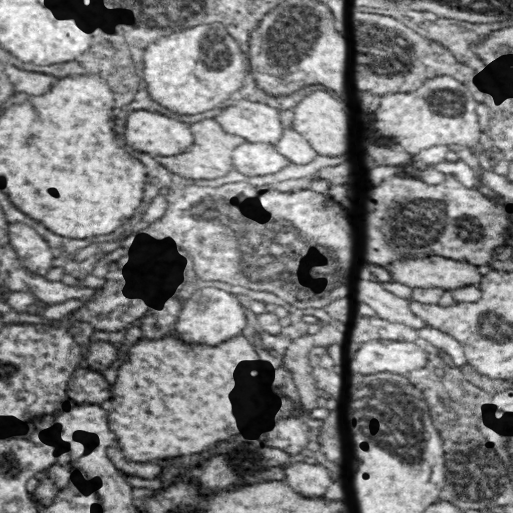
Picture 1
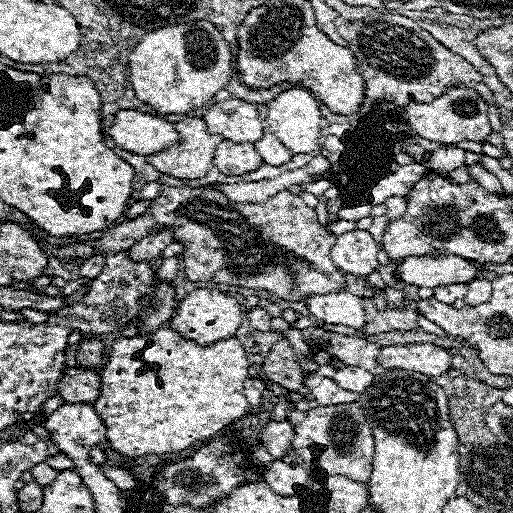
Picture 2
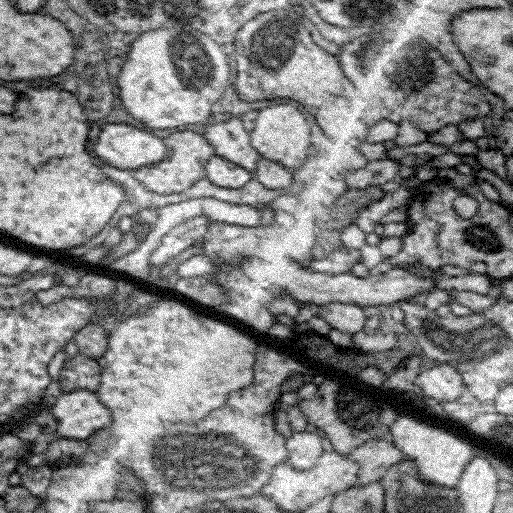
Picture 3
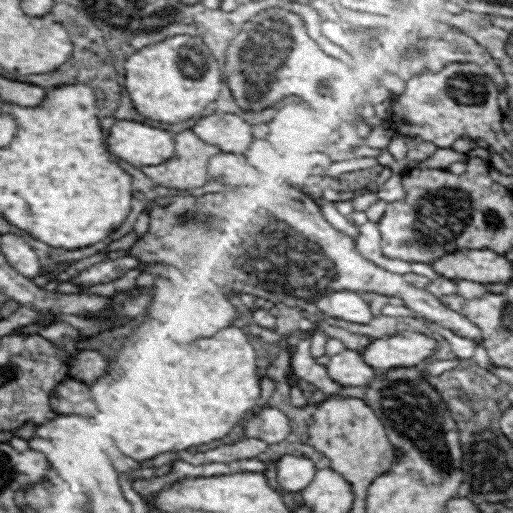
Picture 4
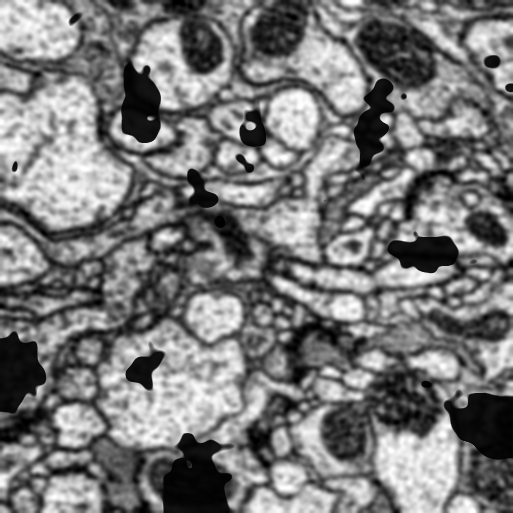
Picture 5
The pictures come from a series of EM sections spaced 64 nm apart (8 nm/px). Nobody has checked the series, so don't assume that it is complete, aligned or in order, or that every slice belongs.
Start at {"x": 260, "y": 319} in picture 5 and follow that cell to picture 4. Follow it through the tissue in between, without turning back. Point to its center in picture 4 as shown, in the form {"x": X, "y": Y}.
{"x": 264, "y": 319}

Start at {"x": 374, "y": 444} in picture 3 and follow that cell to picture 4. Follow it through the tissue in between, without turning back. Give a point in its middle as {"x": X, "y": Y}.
{"x": 330, "y": 497}

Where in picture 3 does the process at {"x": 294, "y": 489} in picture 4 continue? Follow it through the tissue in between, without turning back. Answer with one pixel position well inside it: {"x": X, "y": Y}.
{"x": 304, "y": 451}

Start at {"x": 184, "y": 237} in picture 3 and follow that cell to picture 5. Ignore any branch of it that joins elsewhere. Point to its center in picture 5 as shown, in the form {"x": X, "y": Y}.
{"x": 161, "y": 241}

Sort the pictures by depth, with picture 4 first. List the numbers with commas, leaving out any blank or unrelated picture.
4, 1, 2, 5, 3

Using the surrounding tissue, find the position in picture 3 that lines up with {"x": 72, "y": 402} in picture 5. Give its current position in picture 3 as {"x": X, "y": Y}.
{"x": 74, "y": 394}

